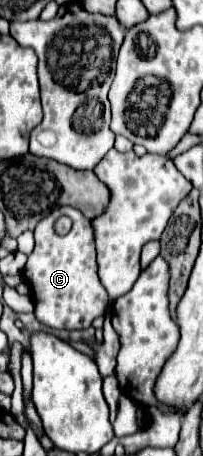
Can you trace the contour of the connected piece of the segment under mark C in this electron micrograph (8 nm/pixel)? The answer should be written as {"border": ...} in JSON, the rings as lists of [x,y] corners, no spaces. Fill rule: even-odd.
{"border":[[[62,206],[56,208],[42,222],[38,222],[34,230],[34,238],[36,238],[36,246],[24,266],[24,280],[32,286],[36,318],[54,330],[90,328],[94,318],[106,314],[110,302],[108,292],[100,284],[96,274],[96,246],[94,246],[92,220],[88,220],[76,208]],[[60,216],[72,218],[72,230],[66,236],[60,236],[54,230],[54,222]]]}

